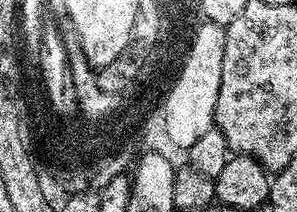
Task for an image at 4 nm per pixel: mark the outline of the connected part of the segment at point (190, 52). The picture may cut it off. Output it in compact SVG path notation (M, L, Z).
M201 23L192 45L186 48L186 67L179 83L170 90L171 104L167 104L164 126L167 140L176 149L188 149L214 127L218 86L222 82L222 46L224 45L224 28L218 24Z

